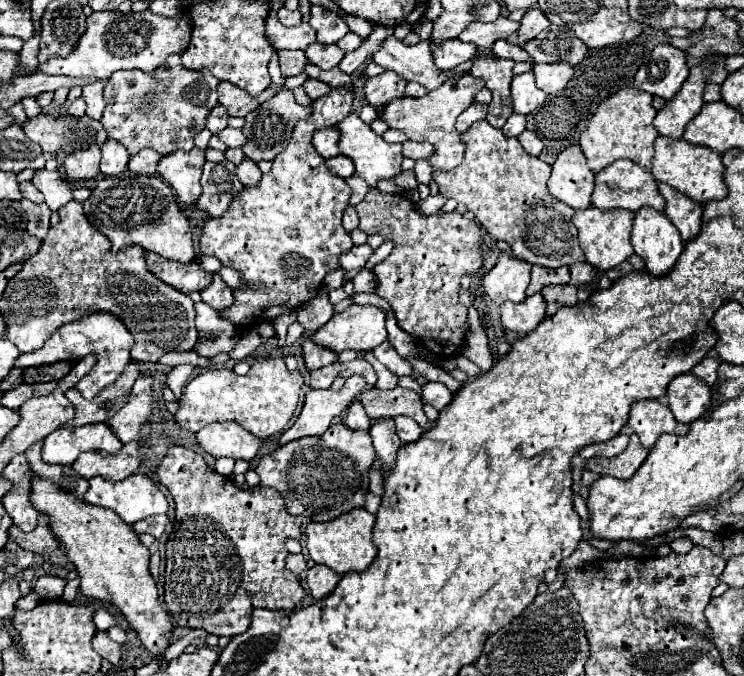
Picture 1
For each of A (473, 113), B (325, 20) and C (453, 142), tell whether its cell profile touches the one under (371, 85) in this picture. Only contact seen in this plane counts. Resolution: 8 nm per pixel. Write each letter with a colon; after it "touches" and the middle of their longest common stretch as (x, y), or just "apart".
A: apart
B: apart
C: touches (393, 98)

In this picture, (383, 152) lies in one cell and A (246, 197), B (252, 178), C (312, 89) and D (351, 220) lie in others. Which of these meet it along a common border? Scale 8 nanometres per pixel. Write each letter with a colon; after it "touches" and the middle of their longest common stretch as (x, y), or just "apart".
A: touches (345, 118)
B: apart
C: apart
D: apart

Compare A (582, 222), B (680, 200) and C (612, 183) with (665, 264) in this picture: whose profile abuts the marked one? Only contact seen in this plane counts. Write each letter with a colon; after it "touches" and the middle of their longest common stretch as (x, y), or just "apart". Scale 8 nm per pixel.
A: touches (630, 233)
B: touches (674, 225)
C: touches (649, 206)

